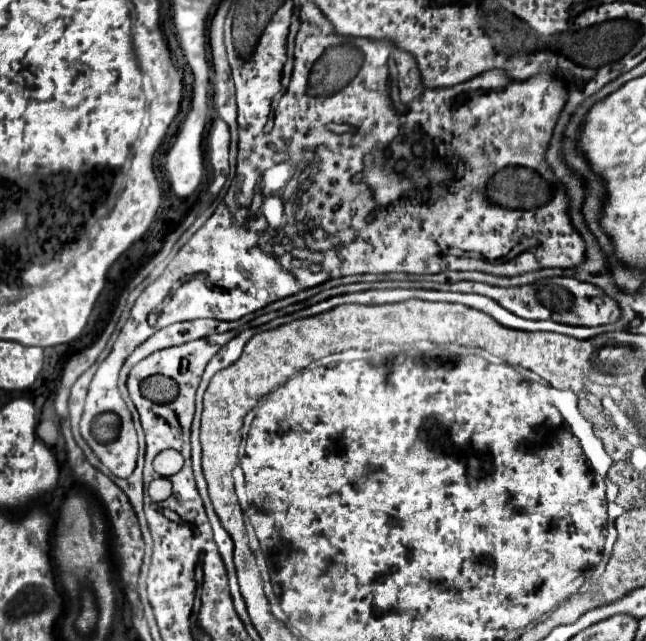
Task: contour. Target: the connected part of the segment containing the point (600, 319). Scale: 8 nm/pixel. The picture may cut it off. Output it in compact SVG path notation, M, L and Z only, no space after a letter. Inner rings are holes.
M545 278L539 280L531 286L521 286L521 288L495 288L489 284L481 284L481 282L447 282L447 284L435 284L431 286L431 290L451 290L451 292L473 292L473 294L483 294L493 298L495 302L499 302L503 308L507 308L509 312L527 318L527 320L553 320L553 322L561 322L561 324L571 324L571 326L601 326L601 324L613 324L621 318L621 306L607 296L599 286L595 284L587 284L587 282L579 282L575 278ZM545 288L551 288L551 300L547 296L541 298L541 292L545 292Z

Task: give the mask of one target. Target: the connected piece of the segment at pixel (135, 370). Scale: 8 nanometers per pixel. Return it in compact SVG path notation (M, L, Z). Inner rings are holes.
M223 332L223 334L211 334L207 338L199 338L203 340L203 344L195 344L193 340L191 342L185 342L181 346L175 346L175 348L165 348L165 350L157 350L153 352L151 356L147 356L145 360L141 360L139 364L135 364L129 372L129 378L127 378L127 388L131 390L131 386L135 386L135 390L139 390L139 382L147 376L153 376L153 374L163 374L163 376L169 376L173 378L177 384L179 384L179 394L177 398L171 402L171 406L175 408L195 408L195 390L201 382L201 374L207 366L207 362L221 350L221 346L231 340L235 336L235 332Z

